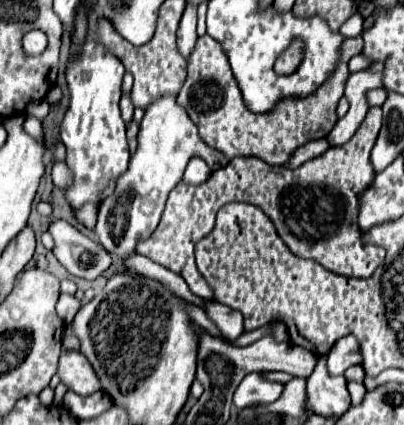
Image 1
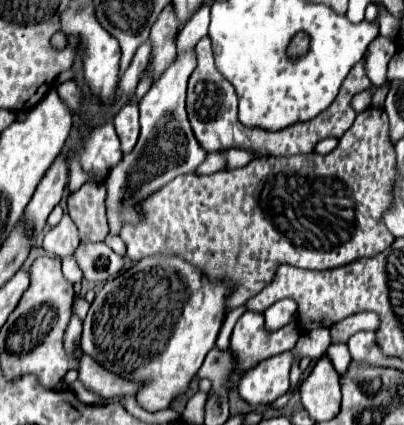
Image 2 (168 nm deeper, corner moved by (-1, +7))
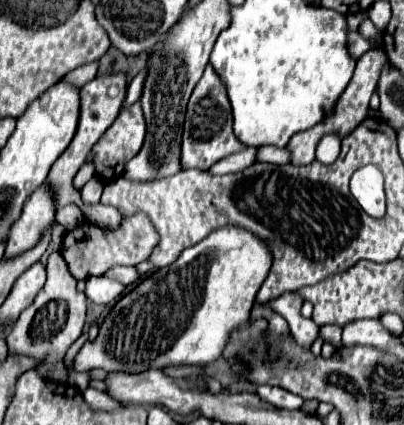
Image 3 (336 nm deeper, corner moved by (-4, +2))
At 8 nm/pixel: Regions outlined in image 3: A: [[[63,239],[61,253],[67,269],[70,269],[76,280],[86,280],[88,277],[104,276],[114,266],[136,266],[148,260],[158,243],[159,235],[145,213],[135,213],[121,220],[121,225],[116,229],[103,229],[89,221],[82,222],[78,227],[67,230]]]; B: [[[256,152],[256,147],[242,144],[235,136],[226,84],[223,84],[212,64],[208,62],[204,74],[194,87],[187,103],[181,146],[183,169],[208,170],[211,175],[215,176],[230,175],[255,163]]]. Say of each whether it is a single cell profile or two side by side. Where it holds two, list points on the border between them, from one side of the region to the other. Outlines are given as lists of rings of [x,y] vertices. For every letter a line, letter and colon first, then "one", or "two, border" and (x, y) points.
A: one
B: two, border (247, 146), (243, 150), (228, 154), (214, 162), (207, 169)

